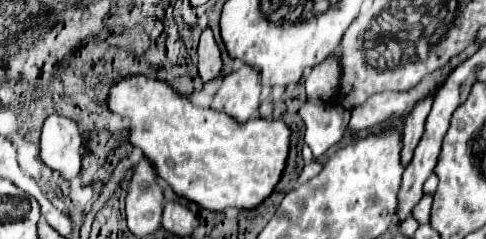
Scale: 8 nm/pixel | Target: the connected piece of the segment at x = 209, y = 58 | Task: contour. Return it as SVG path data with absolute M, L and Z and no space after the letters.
M206 28L200 36L200 44L198 44L198 70L200 70L200 78L204 82L214 80L216 76L220 76L222 70L222 58L220 58L220 50L218 44L210 32L210 28Z

